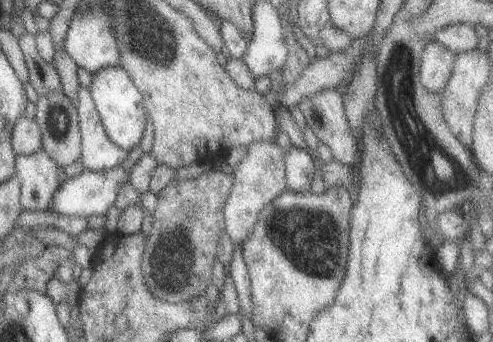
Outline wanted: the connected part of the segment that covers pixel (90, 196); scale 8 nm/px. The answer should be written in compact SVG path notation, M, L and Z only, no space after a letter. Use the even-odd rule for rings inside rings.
M139 143L133 147L131 151L127 152L127 158L123 164L109 171L87 171L82 170L79 175L73 178L63 177L57 191L51 196L48 208L51 208L53 214L67 217L80 217L86 219L89 216L105 215L107 210L114 206L115 195L119 191L119 185L127 184L127 169L133 167L139 161L142 155Z

